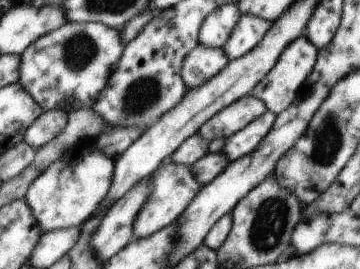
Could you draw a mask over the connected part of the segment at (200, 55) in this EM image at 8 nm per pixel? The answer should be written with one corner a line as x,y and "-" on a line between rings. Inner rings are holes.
198,44
183,58
182,79
186,87
196,88
225,69
228,61
222,48
209,48

